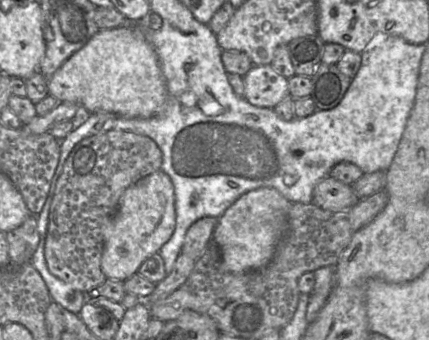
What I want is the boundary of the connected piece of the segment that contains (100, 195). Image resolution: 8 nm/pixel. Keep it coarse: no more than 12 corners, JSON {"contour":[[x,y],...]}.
{"contour":[[153,140],[76,144],[50,206],[50,273],[87,295],[123,193],[161,170]]}

